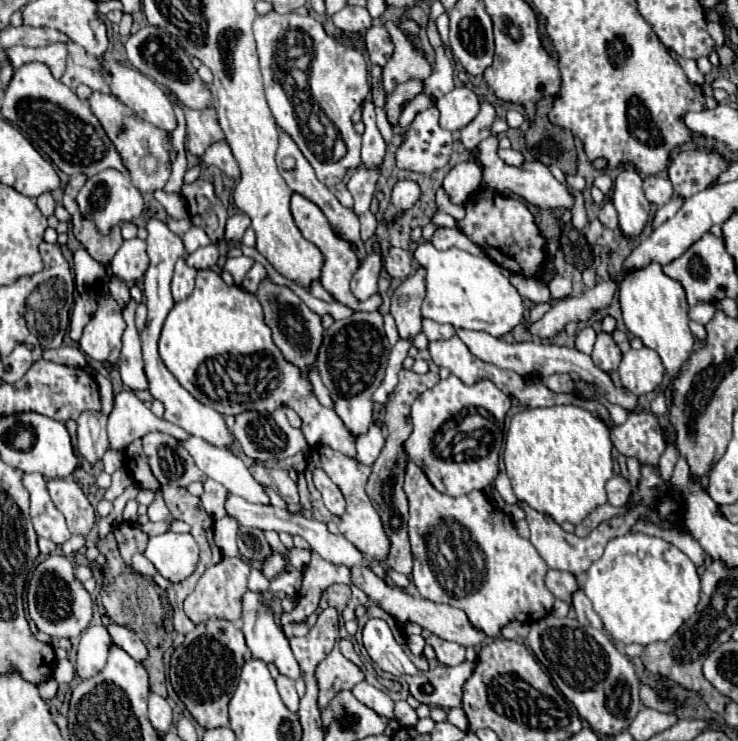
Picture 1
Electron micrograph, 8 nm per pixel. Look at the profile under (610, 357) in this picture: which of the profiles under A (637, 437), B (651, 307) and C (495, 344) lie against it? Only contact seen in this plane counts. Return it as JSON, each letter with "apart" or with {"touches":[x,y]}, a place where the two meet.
{"A":"apart","B":"apart","C":{"touches":[597,366]}}

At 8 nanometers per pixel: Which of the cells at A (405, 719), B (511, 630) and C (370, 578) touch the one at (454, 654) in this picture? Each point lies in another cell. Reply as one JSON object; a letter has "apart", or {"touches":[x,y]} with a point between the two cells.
{"A":"apart","B":"apart","C":{"touches":[448,640]}}

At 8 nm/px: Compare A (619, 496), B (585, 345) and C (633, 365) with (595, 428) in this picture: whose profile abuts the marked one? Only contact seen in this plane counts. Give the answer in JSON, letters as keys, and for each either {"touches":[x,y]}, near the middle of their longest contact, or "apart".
{"A":{"touches":[605,488]},"B":"apart","C":"apart"}

